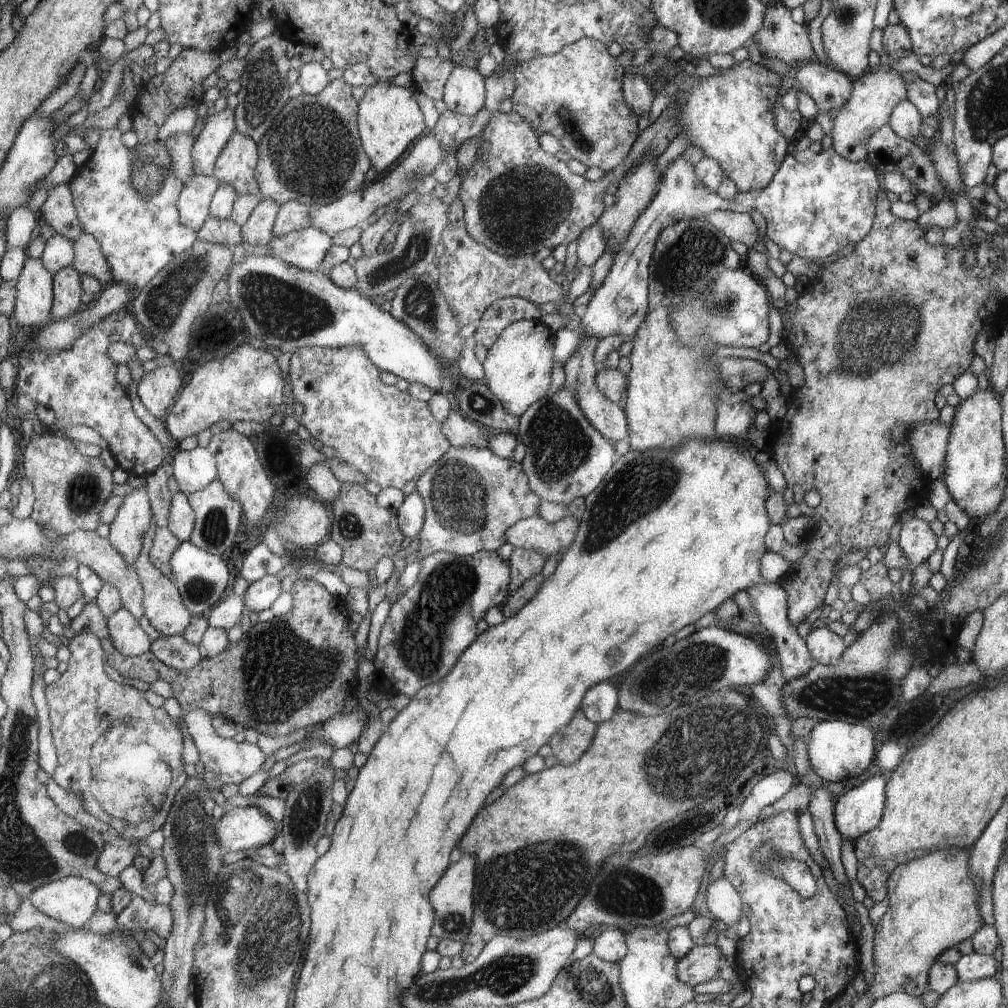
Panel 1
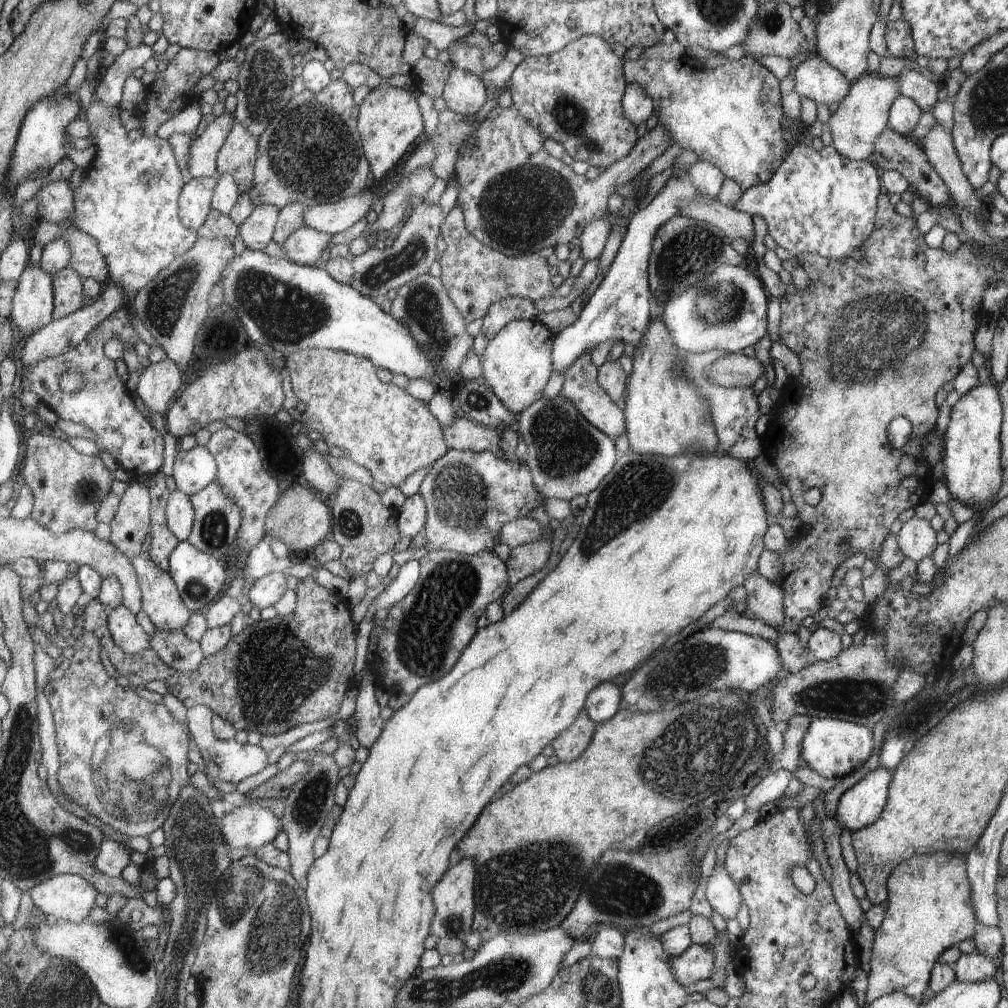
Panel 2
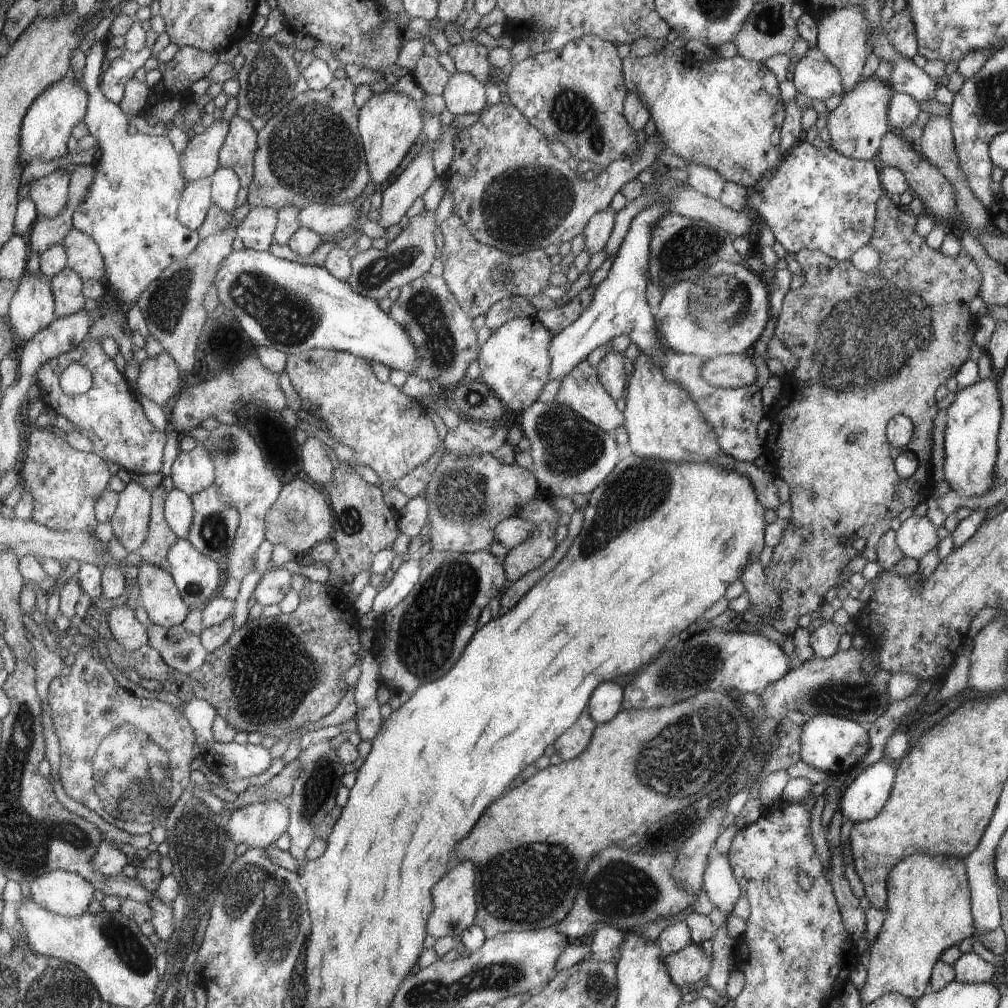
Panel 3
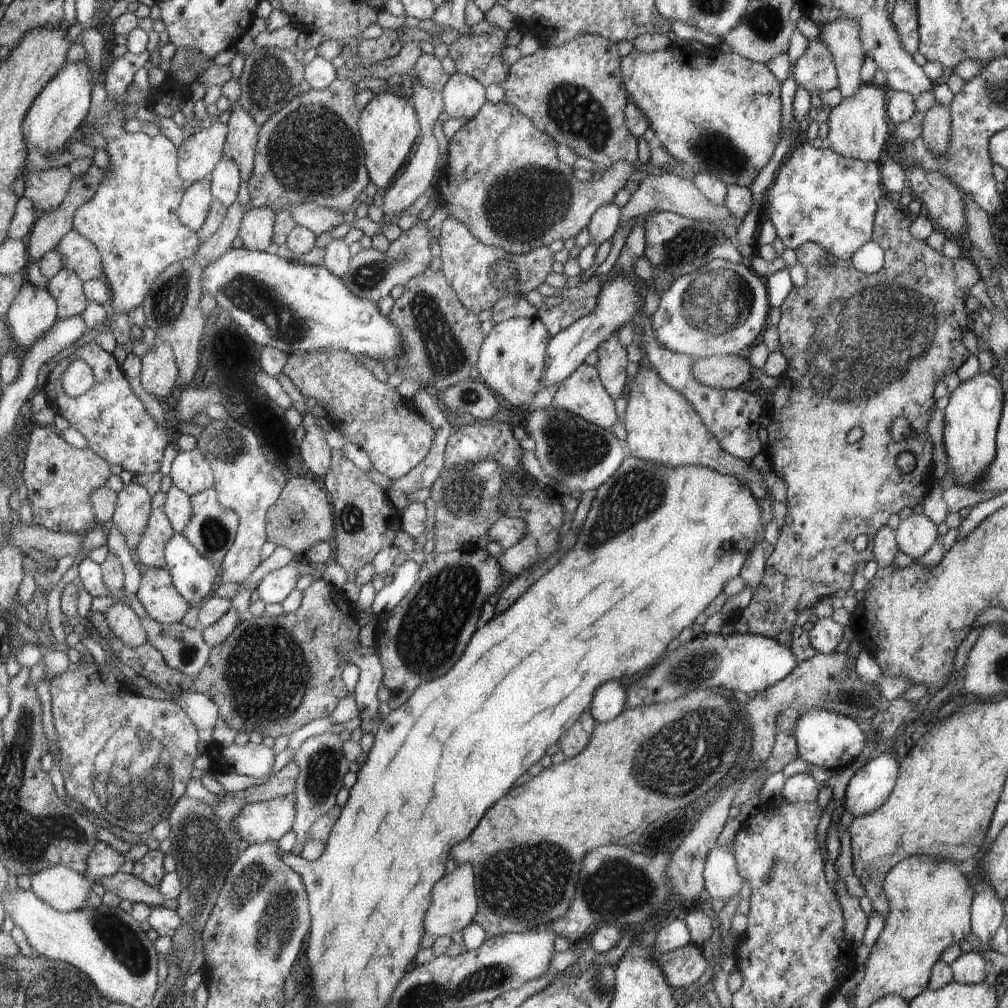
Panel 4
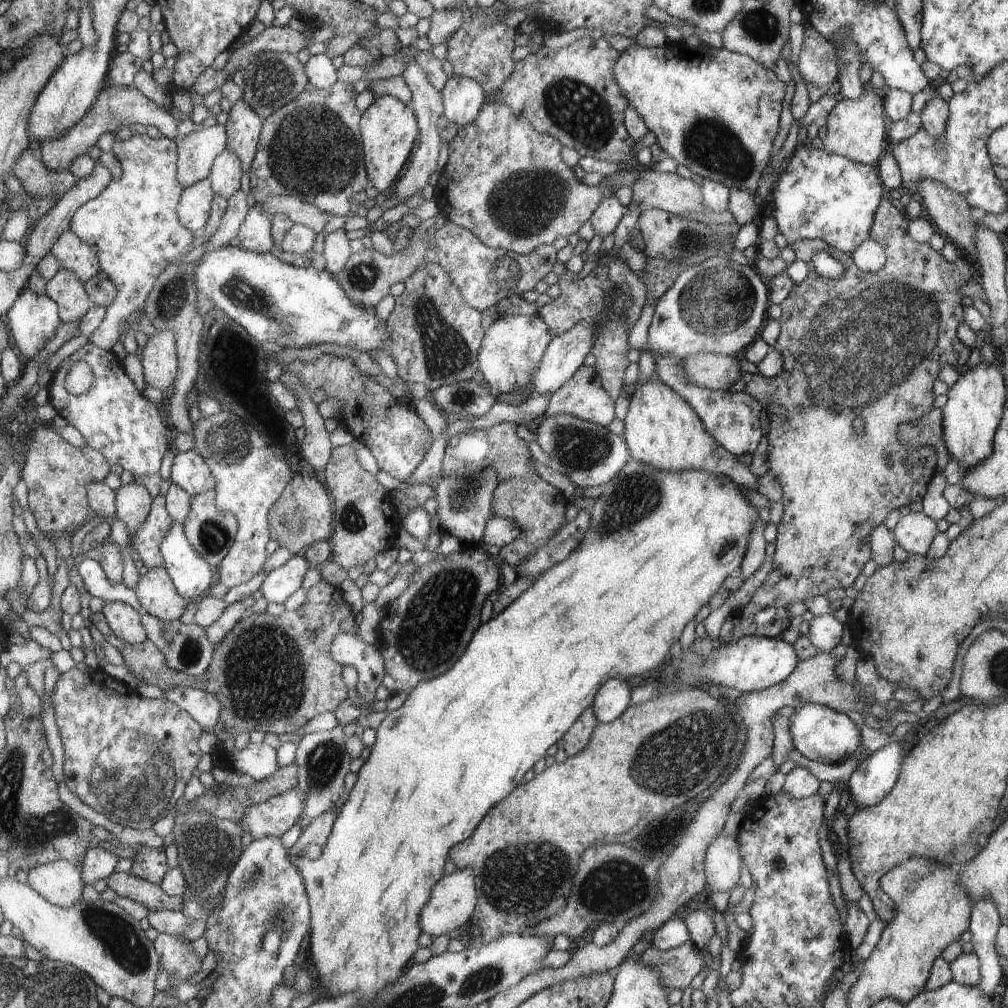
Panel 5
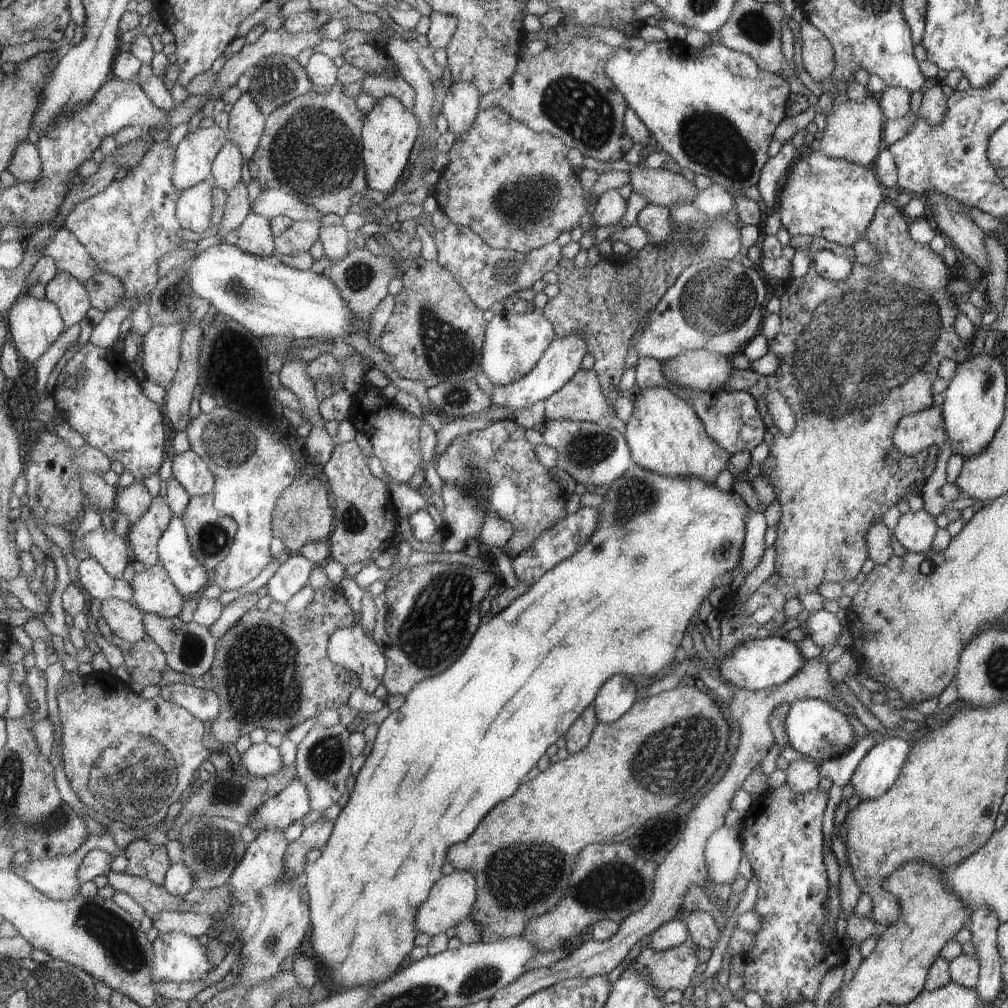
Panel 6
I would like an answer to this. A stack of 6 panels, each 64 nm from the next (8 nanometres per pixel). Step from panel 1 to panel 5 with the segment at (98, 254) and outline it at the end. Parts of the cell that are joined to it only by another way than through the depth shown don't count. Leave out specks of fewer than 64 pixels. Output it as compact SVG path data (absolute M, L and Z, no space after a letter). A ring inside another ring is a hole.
M70 230L58 236L50 254L60 262L61 269L76 273L82 281L94 279L101 274L100 258L96 250Z

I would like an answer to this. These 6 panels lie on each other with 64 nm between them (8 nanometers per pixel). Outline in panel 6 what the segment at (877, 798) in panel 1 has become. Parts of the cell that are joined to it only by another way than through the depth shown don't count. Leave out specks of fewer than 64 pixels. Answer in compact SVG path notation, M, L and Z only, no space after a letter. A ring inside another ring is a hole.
M888 733L882 743L868 751L850 780L861 800L879 798L897 783L911 748L910 740L902 740Z

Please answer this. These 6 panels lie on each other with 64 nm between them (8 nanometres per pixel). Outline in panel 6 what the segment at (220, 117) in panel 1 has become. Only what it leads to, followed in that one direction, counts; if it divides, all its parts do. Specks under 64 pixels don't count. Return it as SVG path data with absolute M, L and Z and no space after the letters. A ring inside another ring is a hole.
M215 125L188 133L175 147L176 163L173 184L184 191L210 178L212 164L218 152L224 148L228 132Z

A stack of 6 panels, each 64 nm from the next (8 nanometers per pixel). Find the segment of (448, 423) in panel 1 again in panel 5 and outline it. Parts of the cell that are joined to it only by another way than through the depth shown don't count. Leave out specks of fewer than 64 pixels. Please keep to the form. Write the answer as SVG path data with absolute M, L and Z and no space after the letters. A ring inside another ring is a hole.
M504 422L480 430L468 430L447 440L440 476L465 476L476 478L482 470L492 468L497 474L498 487L493 496L493 515L516 521L521 526L521 536L504 546L497 557L516 569L530 554L538 551L564 527L566 498L554 486L546 484L532 470L532 456L528 446L516 434L516 424Z

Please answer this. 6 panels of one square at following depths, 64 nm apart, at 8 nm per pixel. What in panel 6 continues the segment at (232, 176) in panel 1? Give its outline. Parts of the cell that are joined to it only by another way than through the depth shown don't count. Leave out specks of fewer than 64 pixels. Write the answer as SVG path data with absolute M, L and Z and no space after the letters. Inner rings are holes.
M250 92L240 96L232 106L228 124L228 138L240 146L243 160L250 163L250 158L256 152L267 120L267 115L260 110L260 106L252 100Z

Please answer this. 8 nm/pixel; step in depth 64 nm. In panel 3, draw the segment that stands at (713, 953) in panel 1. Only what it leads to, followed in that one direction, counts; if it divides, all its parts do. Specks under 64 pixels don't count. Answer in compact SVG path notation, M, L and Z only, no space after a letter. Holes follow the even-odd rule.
M694 942L664 959L674 984L679 987L698 982L698 978L708 976L710 970L710 956Z

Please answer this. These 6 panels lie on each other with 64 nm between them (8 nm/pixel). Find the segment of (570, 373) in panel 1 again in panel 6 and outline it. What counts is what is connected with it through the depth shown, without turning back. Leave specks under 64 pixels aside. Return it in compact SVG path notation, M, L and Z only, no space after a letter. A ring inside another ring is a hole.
M594 369L581 370L560 391L546 399L547 420L574 420L578 422L607 423L615 415L602 393L600 378Z

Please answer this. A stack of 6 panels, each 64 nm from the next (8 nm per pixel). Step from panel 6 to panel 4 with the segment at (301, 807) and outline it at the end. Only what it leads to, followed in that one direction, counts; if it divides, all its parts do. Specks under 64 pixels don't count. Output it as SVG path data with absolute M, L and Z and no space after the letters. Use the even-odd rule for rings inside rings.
M278 797L272 801L250 802L229 822L236 829L240 840L247 840L250 844L264 844L277 842L292 830L297 816L296 799L292 797Z

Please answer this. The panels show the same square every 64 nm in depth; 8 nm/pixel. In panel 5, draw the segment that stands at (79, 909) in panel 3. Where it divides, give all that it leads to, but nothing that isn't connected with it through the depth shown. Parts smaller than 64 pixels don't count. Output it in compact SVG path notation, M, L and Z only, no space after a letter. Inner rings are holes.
M68 860L38 864L26 871L27 884L32 885L41 896L57 906L70 908L82 896L85 880L81 876L81 869Z

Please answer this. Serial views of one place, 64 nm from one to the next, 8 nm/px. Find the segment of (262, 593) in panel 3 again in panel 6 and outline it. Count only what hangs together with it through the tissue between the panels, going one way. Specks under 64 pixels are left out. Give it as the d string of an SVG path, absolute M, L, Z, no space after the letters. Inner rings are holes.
M291 555L287 562L281 564L280 568L274 572L274 576L268 580L267 596L272 601L285 604L294 594L297 594L309 584L310 572L316 566L314 562L304 556Z

